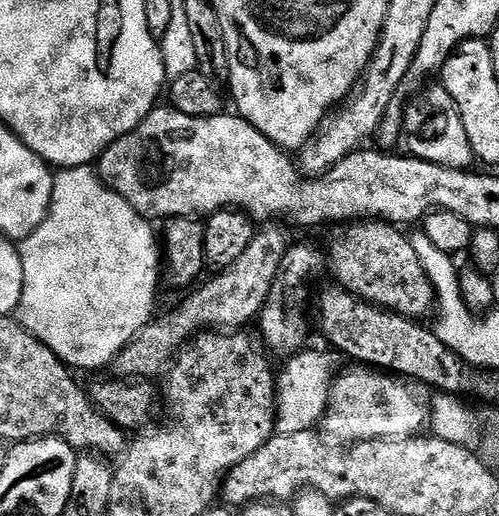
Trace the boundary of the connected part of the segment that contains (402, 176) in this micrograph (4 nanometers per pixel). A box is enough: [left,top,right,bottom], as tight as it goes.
[98,107,438,227]

